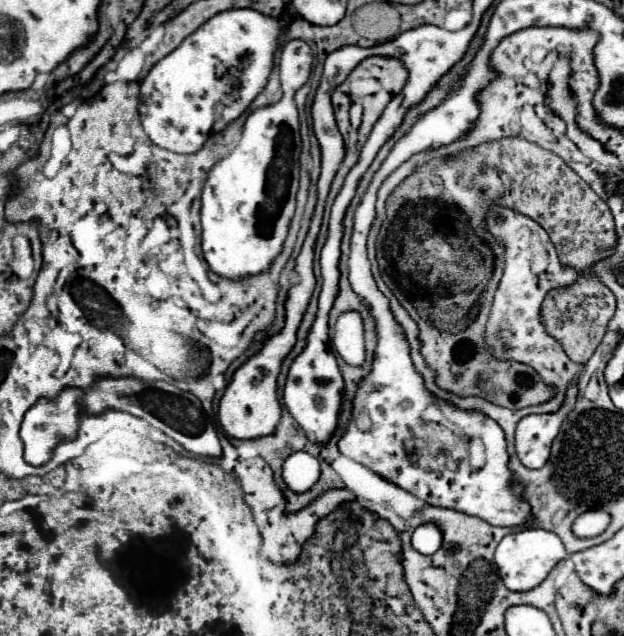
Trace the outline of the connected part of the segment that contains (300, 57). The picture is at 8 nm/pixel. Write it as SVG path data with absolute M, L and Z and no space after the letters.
M290 40L282 48L280 56L280 82L283 96L278 104L254 110L244 124L244 134L240 144L222 158L210 172L202 192L202 250L204 258L212 272L224 278L242 278L248 274L258 274L270 266L274 256L282 250L282 242L288 234L290 220L296 208L296 190L298 190L298 170L300 170L300 124L298 110L294 101L296 91L301 88L312 70L312 50L302 40Z

